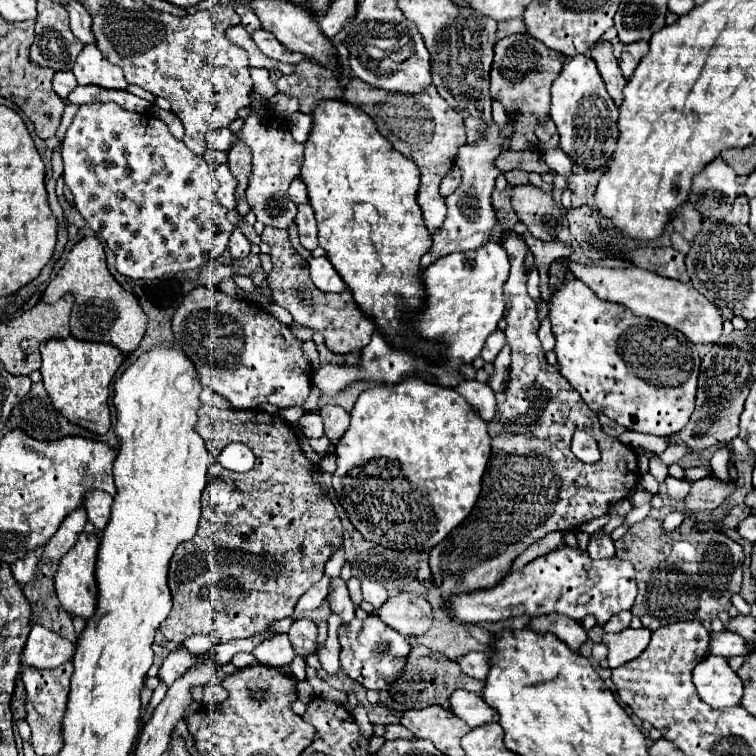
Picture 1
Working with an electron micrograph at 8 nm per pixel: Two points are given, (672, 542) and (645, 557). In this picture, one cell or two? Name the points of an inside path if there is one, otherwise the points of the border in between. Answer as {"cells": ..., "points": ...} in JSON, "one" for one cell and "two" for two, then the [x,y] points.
{"cells":"one","points":[[668,539]]}

